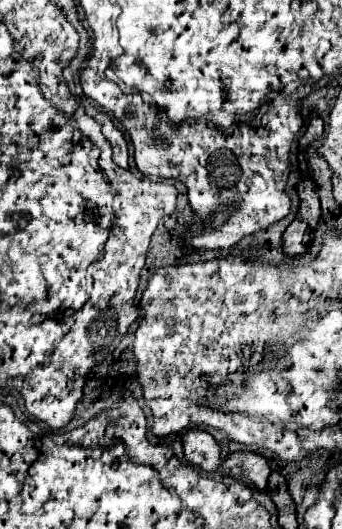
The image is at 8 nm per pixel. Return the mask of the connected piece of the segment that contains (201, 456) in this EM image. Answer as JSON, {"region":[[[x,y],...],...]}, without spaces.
{"region":[[[189,429],[183,433],[183,453],[185,459],[193,465],[201,467],[203,471],[217,471],[221,469],[221,453],[217,441],[201,429]]]}

